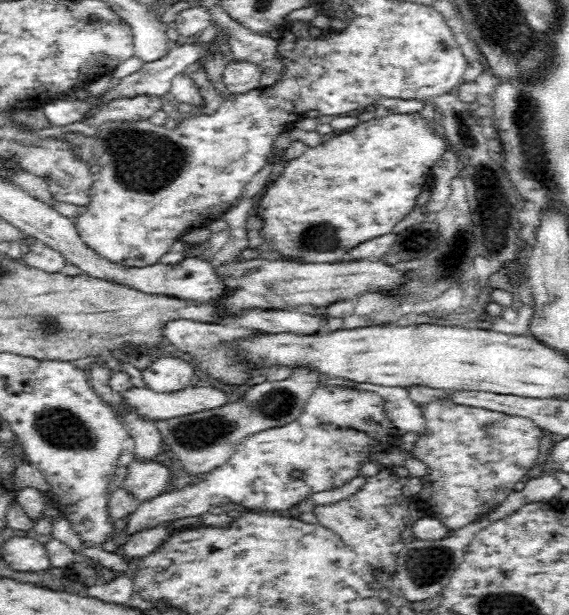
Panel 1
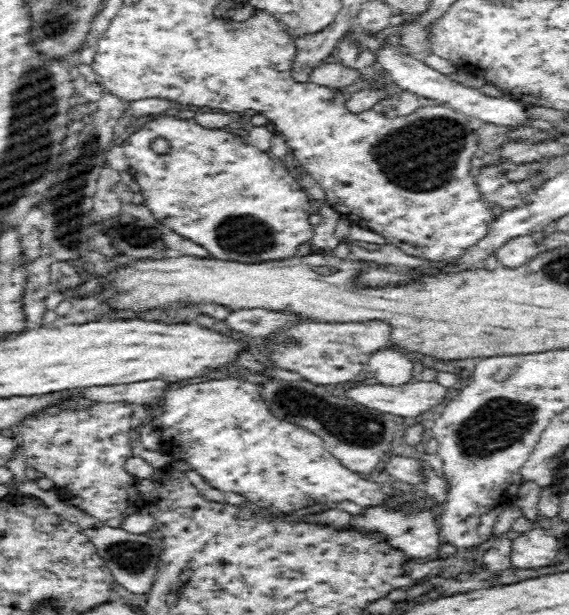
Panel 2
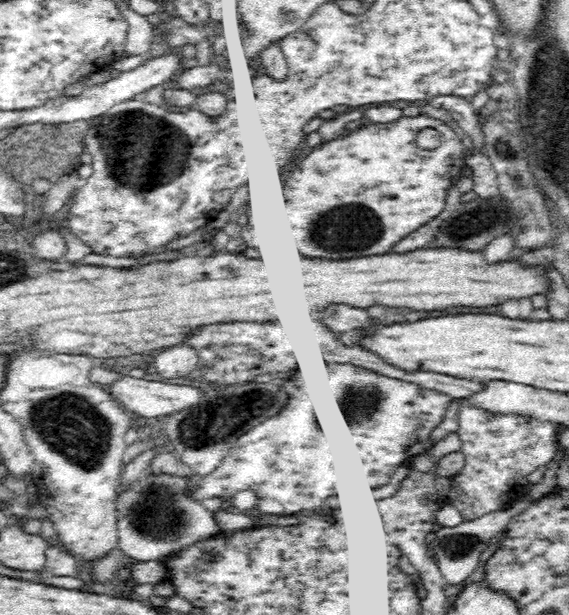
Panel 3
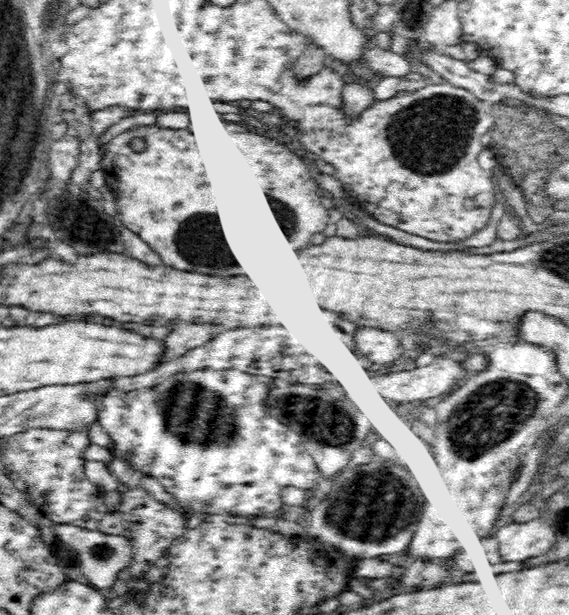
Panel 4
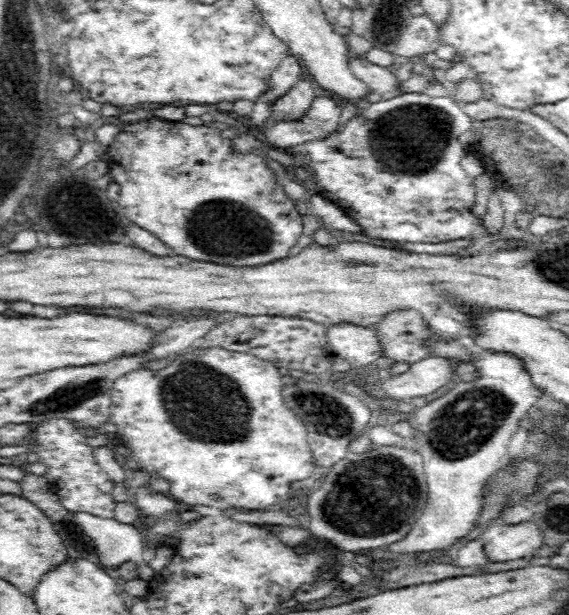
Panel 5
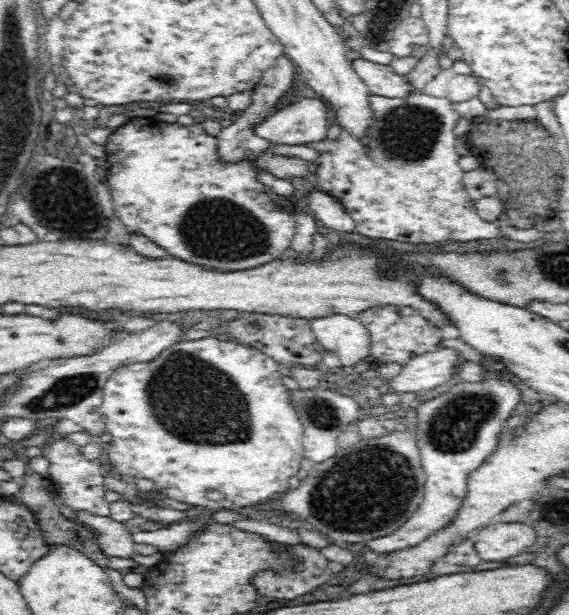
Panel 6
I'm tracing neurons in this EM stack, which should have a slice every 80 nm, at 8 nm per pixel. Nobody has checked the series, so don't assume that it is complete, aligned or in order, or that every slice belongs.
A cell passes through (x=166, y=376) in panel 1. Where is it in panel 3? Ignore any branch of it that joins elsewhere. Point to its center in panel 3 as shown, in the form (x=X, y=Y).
(x=176, y=362)

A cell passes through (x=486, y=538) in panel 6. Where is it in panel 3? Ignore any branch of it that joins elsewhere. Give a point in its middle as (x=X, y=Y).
(x=24, y=551)

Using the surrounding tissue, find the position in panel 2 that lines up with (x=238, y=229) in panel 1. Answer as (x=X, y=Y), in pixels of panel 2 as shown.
(x=330, y=229)

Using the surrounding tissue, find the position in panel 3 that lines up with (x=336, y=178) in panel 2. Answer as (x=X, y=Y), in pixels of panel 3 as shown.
(x=220, y=181)

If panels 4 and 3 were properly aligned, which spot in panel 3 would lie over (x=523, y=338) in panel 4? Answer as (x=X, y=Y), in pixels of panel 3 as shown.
(x=54, y=347)

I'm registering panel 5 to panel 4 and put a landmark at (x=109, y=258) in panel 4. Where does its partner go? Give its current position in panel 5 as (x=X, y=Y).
(x=122, y=251)

